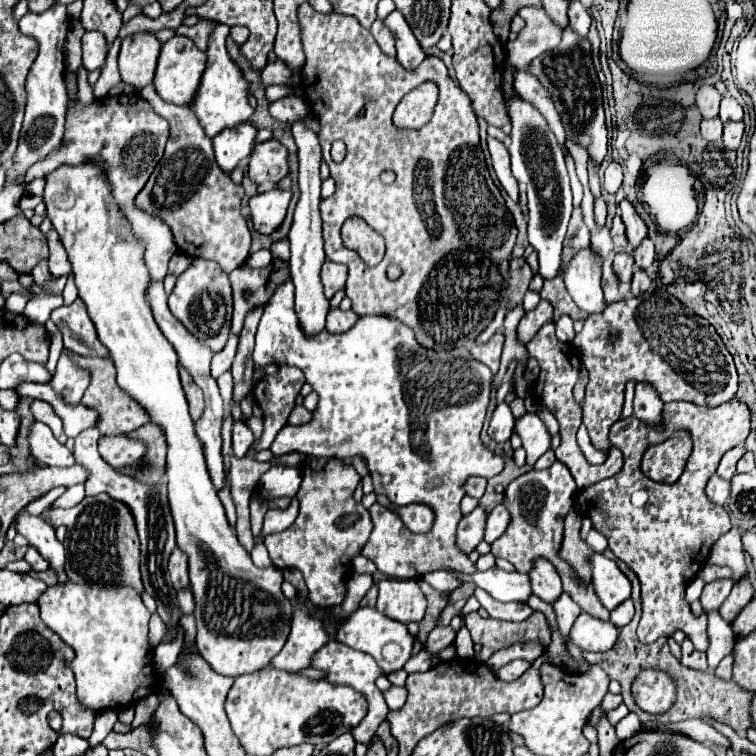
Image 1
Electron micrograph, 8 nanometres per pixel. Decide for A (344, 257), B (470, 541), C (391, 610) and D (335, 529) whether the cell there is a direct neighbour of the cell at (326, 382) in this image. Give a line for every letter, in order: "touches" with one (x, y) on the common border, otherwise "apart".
A: touches (414, 332)
B: touches (456, 538)
C: touches (400, 579)
D: touches (371, 530)

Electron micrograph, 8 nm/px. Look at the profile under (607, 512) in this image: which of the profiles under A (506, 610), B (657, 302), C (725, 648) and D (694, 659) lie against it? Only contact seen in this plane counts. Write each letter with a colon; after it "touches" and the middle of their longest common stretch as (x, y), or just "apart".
A: apart
B: touches (700, 404)
C: touches (706, 632)
D: touches (693, 644)

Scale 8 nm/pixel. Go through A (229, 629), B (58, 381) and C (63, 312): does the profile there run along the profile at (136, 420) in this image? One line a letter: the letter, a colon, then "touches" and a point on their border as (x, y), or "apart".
A: touches (127, 391)
B: touches (81, 367)
C: touches (84, 355)

